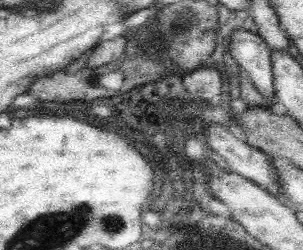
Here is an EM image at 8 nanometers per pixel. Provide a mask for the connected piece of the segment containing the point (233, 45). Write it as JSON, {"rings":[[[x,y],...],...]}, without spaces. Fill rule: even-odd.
{"rings":[[[235,29],[228,36],[226,46],[229,56],[237,63],[256,91],[273,104],[271,50],[266,42],[257,33]]]}

